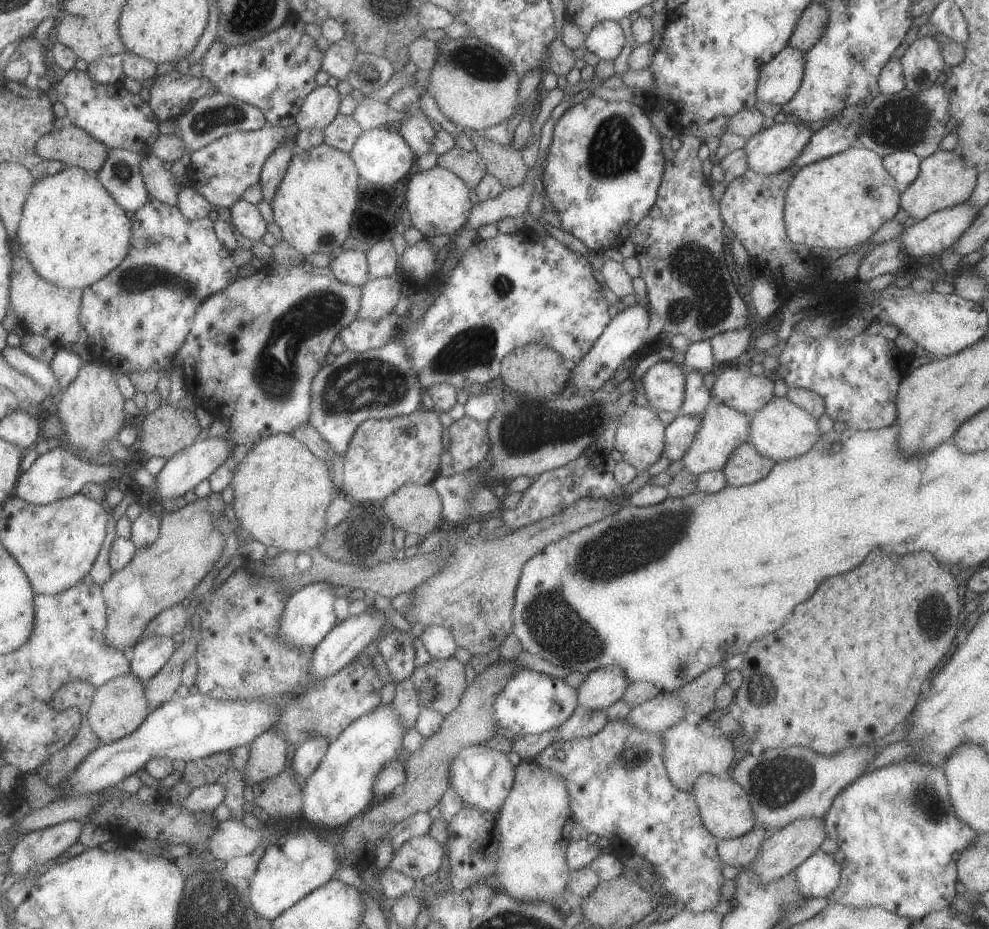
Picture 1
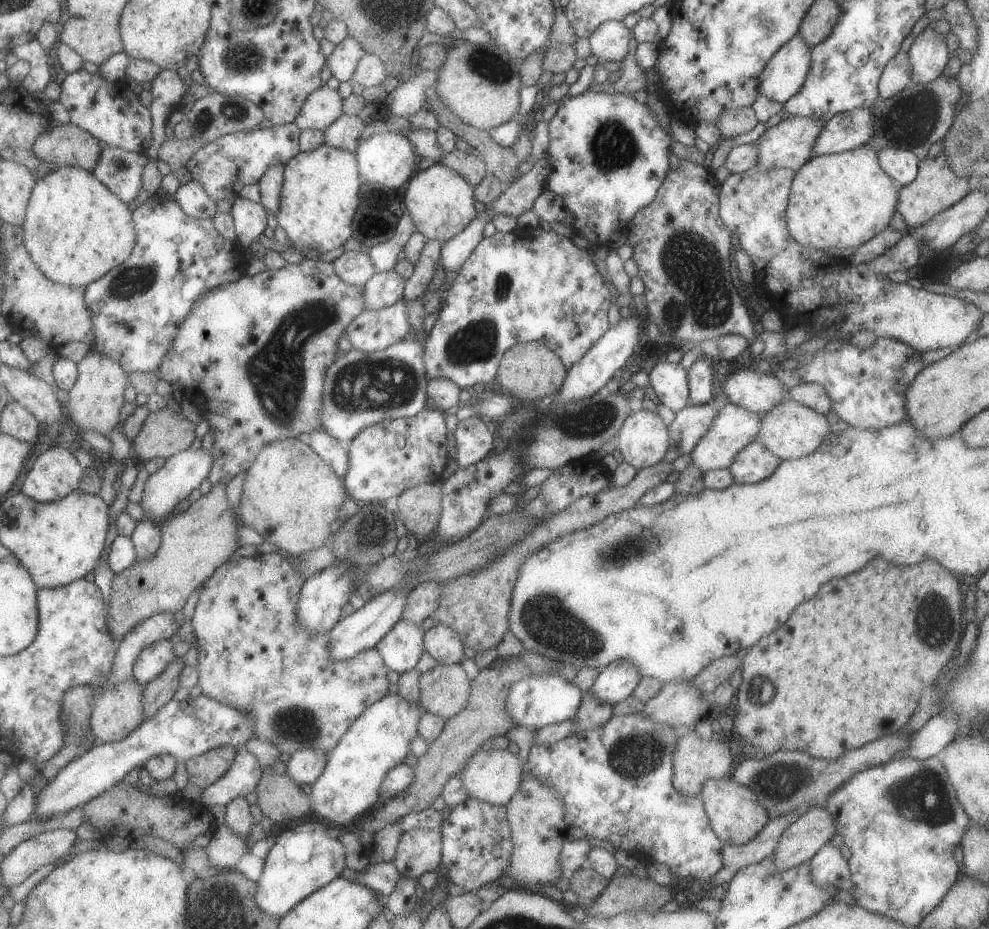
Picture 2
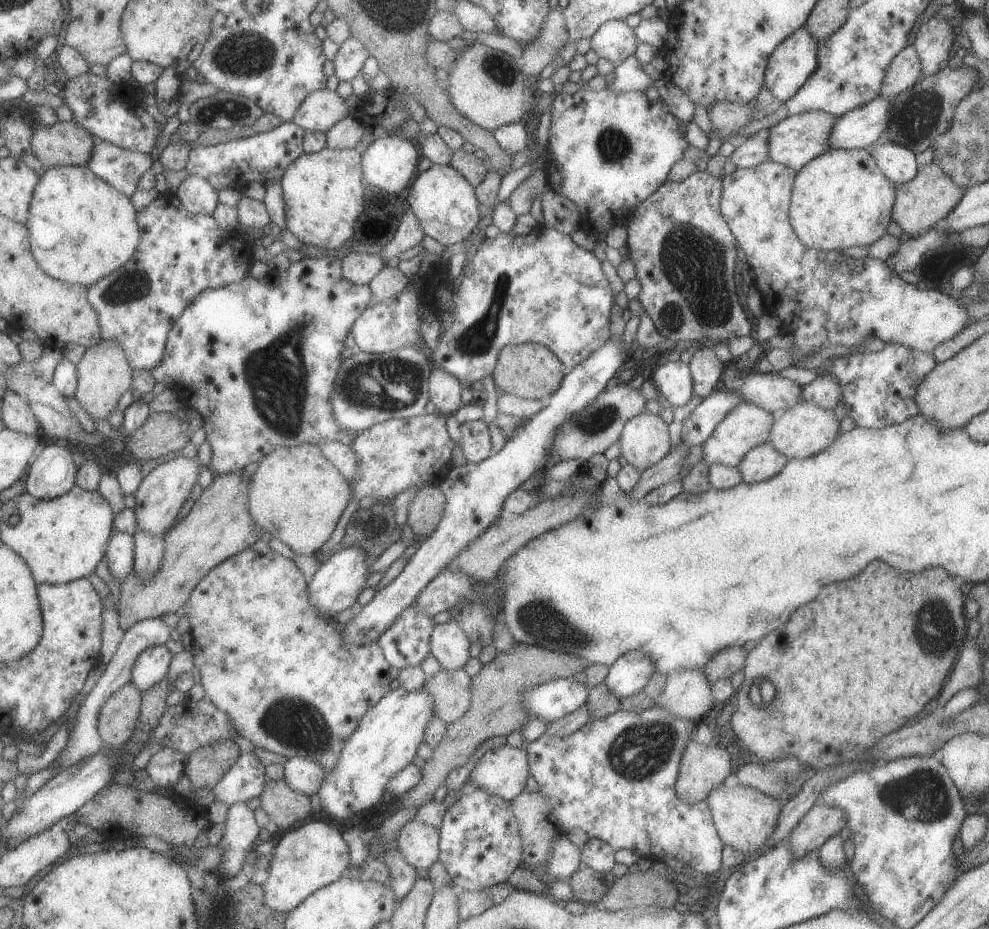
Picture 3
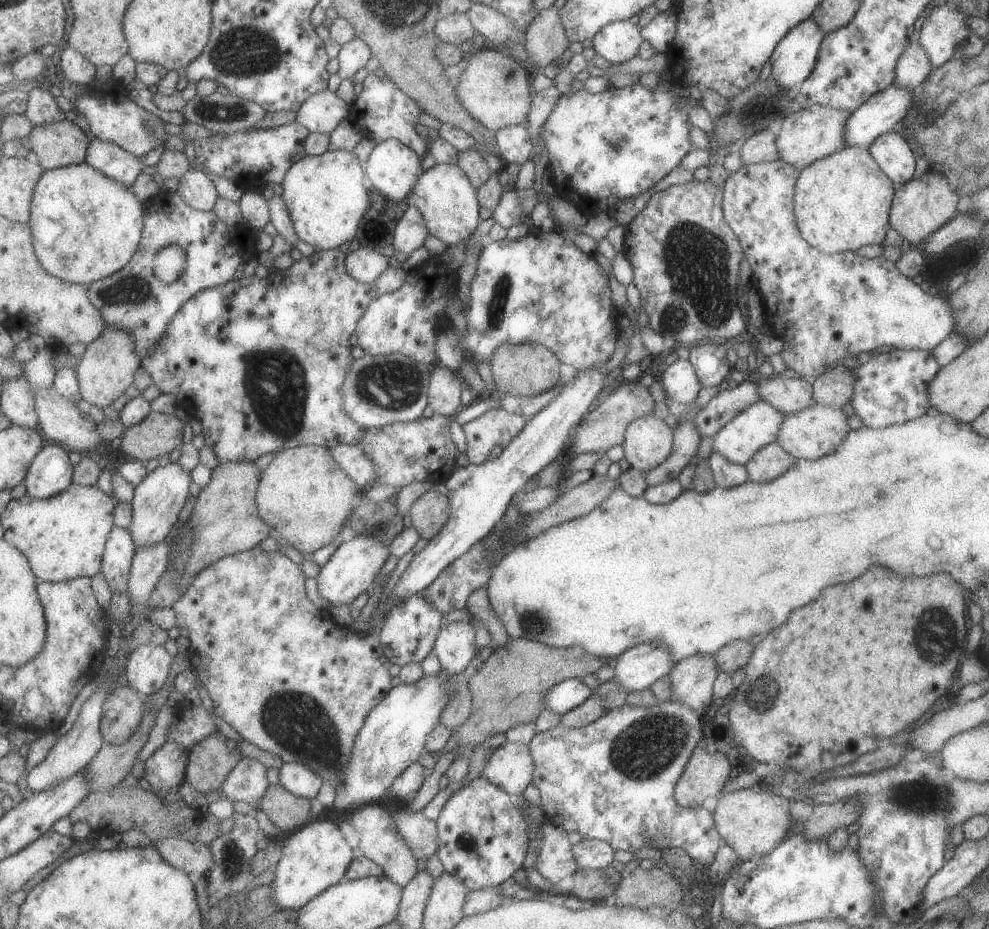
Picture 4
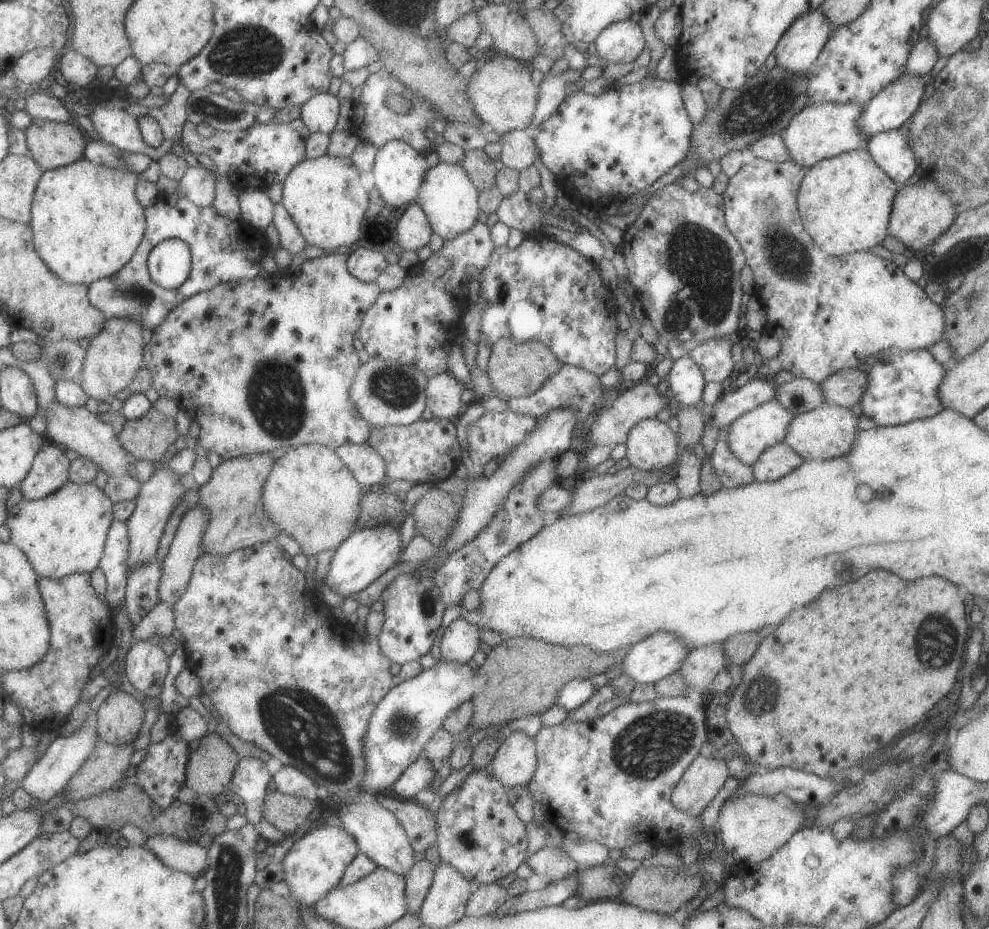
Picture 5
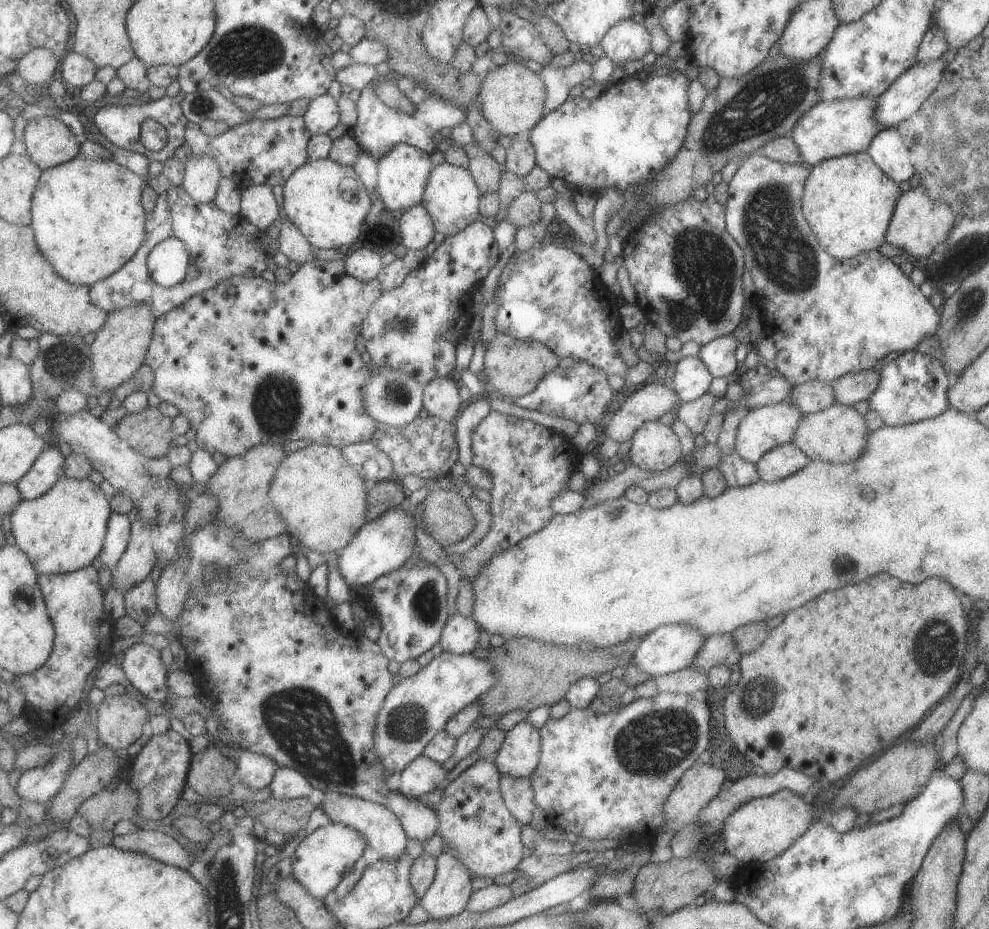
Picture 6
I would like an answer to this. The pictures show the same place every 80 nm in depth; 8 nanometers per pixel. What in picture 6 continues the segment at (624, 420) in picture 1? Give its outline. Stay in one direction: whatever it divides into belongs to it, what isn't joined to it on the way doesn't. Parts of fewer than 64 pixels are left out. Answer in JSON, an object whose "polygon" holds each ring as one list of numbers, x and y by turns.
{"polygon":[[658,421,644,422,630,439,629,461,640,469,667,471,681,458,678,436]]}

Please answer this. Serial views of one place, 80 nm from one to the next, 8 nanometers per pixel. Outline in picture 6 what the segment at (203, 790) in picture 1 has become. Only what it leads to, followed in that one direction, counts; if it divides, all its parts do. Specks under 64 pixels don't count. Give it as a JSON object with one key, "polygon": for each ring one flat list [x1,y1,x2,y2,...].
{"polygon":[[245,750,238,755,239,772,236,780,250,787,250,790,261,790,265,786,269,787,280,767,278,762,268,755]]}

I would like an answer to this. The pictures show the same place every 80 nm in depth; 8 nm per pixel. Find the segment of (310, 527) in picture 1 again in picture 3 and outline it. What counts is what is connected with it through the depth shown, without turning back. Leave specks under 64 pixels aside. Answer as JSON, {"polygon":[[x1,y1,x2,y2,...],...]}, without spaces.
{"polygon":[[303,443,294,447,277,447,261,460,251,478,250,511,265,530,268,537,286,542,297,554,316,555,337,530,337,524,354,498,351,481,323,452,319,445]]}

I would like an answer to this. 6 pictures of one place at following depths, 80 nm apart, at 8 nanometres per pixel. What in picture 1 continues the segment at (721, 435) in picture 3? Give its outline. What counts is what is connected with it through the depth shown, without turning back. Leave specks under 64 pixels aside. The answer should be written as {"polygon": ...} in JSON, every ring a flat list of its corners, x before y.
{"polygon":[[713,402,702,413,701,424,692,438,692,443,681,458,683,467,695,476,711,471,722,471,734,448,746,443,749,436,749,416,721,402]]}

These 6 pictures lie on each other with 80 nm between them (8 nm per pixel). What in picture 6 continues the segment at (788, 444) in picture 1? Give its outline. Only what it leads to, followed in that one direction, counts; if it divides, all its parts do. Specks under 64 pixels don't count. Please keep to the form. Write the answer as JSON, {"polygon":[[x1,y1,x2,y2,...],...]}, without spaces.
{"polygon":[[835,402,826,409,803,415,795,428,792,443,811,461,848,463,857,460,864,451,869,431,863,415,854,407]]}

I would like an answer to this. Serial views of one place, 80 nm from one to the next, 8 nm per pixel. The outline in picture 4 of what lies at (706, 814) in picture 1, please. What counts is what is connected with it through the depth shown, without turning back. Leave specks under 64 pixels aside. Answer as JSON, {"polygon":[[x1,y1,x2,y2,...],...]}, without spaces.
{"polygon":[[754,787,743,788,725,795,720,794,712,815,721,842,728,844,741,860,767,854,785,840,785,834,792,824,789,801]]}

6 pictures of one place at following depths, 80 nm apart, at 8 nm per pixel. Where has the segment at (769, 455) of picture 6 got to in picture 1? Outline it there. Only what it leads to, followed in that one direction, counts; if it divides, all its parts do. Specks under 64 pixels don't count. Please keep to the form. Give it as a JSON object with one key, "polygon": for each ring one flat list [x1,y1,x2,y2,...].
{"polygon":[[748,440,734,448,722,471,727,485,740,487,761,480,764,476,767,476,773,465,774,462,759,454]]}

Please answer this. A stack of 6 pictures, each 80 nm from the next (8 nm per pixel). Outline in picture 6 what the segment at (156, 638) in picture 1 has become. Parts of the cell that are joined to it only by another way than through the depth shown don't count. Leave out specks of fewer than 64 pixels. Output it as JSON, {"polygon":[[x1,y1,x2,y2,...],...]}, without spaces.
{"polygon":[[135,643,124,654,122,667,135,690,163,704,171,692,168,667,161,660,160,650,149,644]]}

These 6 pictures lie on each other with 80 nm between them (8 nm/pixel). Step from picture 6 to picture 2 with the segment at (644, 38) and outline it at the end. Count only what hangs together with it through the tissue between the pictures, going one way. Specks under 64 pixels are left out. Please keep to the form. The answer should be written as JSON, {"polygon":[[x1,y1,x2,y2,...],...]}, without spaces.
{"polygon":[[621,21,602,22,588,38,590,53,598,62,621,60,627,54,627,46,632,36,630,31]]}

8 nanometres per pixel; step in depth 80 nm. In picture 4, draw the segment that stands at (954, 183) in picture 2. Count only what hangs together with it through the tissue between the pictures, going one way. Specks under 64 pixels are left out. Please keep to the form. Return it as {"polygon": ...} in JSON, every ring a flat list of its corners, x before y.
{"polygon":[[926,171,918,178,913,178,906,183,895,187,888,212,889,226,890,228,893,228,899,236,904,238,905,245,917,246,932,232,941,228,941,226,956,215,957,211,955,210,955,206,957,206,957,200,959,200,958,194,950,189,950,186,943,175]]}

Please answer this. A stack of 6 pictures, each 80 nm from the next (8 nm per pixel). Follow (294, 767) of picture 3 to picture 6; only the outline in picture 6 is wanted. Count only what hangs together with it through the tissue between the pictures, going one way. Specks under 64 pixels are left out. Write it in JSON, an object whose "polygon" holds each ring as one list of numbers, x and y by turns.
{"polygon":[[279,767,269,785,271,796,277,800,289,800,311,796,315,787,300,771,291,767]]}

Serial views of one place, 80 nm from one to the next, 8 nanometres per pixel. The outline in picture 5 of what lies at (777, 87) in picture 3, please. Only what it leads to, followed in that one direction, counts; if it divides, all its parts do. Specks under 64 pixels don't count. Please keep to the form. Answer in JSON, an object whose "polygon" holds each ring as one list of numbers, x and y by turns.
{"polygon":[[819,7,796,16,774,46,776,64,798,75,807,74,832,30]]}

